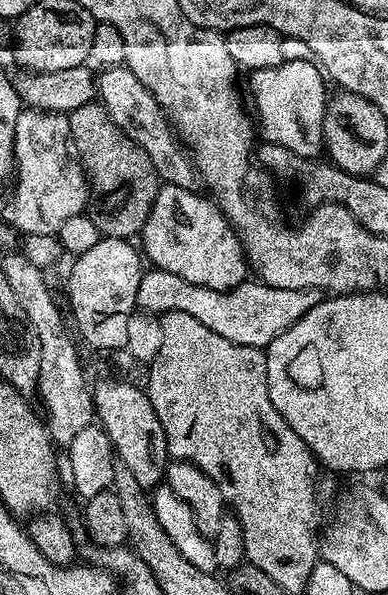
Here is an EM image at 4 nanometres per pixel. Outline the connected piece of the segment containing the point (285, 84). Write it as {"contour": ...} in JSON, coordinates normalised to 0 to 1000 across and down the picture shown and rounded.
{"contour":[[[732,101],[716,113],[652,116],[639,136],[647,182],[665,224],[693,244],[737,247],[758,261],[822,266],[838,255],[835,163],[838,124],[812,101]]]}

